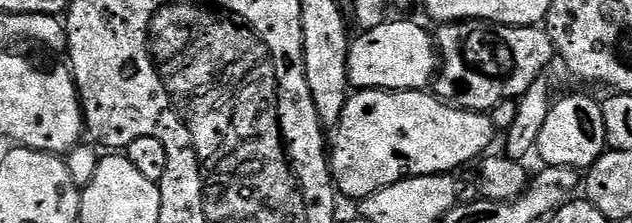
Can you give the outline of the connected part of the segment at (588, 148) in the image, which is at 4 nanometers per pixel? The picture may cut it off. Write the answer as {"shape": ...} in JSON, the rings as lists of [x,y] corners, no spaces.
{"shape":[[[572,94],[569,98],[553,101],[538,135],[535,153],[540,154],[544,166],[561,166],[571,170],[587,171],[600,159],[608,146],[608,122],[602,120],[602,105],[584,94]]]}

